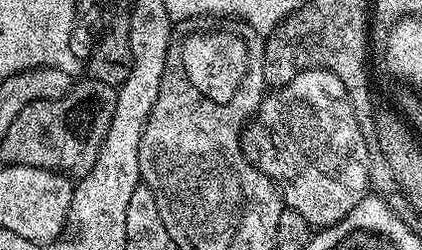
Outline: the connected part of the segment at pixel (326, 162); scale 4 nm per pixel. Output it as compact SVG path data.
M321 69L300 72L296 77L292 77L292 81L288 81L283 87L271 90L263 98L262 104L258 106L257 112L248 127L248 135L254 138L254 151L258 154L258 159L256 158L257 170L265 173L271 183L278 188L283 204L289 210L300 213L300 217L304 217L304 221L308 221L311 228L314 229L331 227L332 224L339 223L345 215L352 213L352 209L356 209L356 205L360 205L360 201L365 199L371 190L370 164L372 164L372 158L368 149L365 147L365 140L361 137L360 130L356 126L356 113L353 112L353 107L347 99L348 85L346 85L342 78L343 76L341 74L331 74Z

